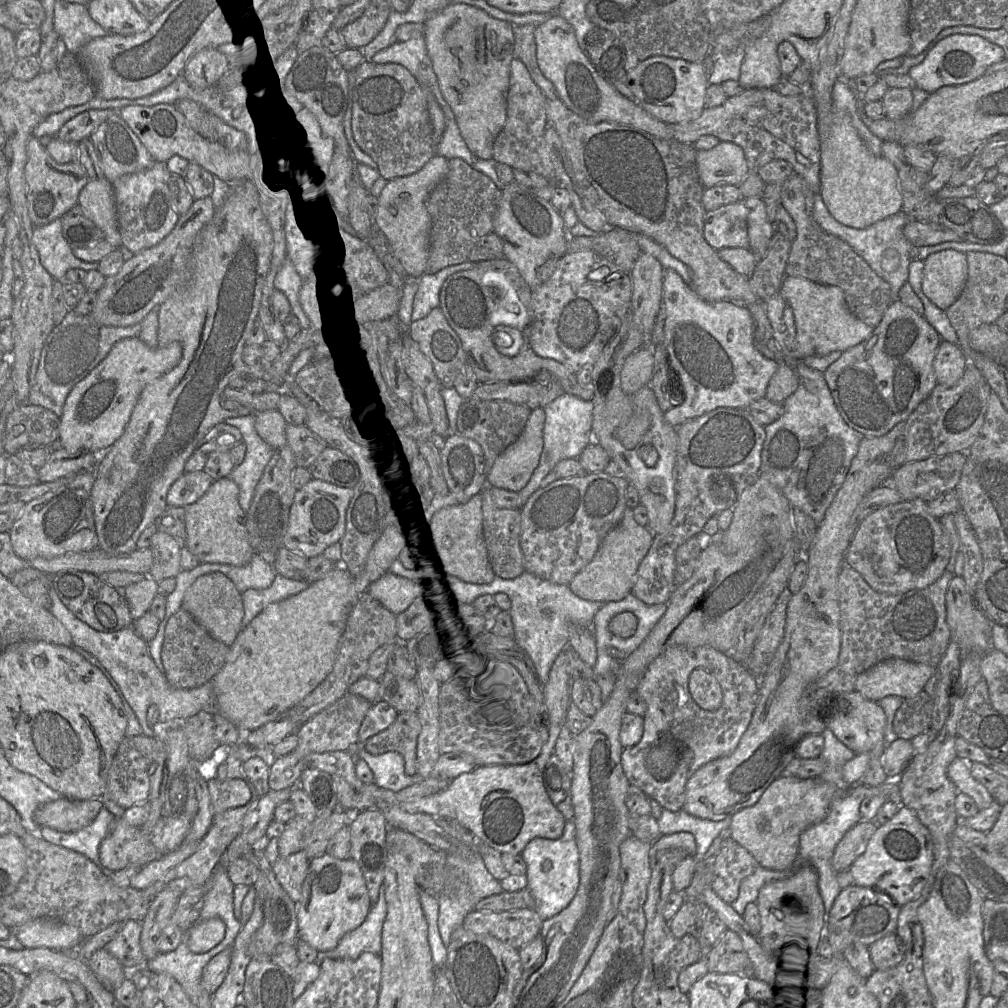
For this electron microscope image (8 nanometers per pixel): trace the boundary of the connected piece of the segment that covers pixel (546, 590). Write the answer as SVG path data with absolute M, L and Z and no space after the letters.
M398 560L389 571L402 578L417 583L423 592L424 586L431 581L441 584L456 602L469 601L475 595L504 593L511 602L506 613L509 614L514 629L514 641L530 659L533 672L542 685L557 655L568 646L570 627L574 624L591 626L591 623L604 603L585 600L575 595L568 585L555 584L526 570L516 578L495 578L487 584L465 582L442 573L427 563L418 569L407 569Z

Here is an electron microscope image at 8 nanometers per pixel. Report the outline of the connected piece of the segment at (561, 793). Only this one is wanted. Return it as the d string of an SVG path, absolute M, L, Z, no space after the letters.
M556 754L550 755L542 770L542 780L546 793L556 806L570 794L571 773L569 773Z

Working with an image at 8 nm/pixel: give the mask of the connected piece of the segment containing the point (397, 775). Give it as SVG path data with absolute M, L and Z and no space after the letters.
M356 745L351 753L356 759L362 759L368 764L374 775L373 783L381 788L397 793L423 780L418 774L409 776L405 773L404 759L398 752L373 755L363 746Z

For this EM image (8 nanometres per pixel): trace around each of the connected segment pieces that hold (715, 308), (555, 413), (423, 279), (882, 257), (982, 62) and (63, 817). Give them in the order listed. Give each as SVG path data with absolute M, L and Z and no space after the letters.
M665 270L663 275L662 286L662 305L665 308L665 322L664 322L664 341L663 344L666 348L669 360L669 376L672 375L672 369L676 372L675 380L680 386L680 390L684 392L685 398L676 401L673 409L664 413L664 420L669 425L678 428L684 422L699 417L719 407L734 407L734 408L747 408L753 401L764 398L768 384L773 375L778 370L778 363L775 360L769 359L762 355L754 345L754 321L748 308L743 305L735 305L730 301L709 302L698 296L691 288L690 284L685 282L684 279L674 270Z
M564 393L544 408L545 422L543 427L543 449L539 463L535 468L526 486L518 492L519 509L527 499L540 488L541 481L555 465L569 458L578 458L582 451L594 440L592 431L593 422L593 400L583 400L572 394Z
M478 262L448 266L435 274L424 274L418 278L418 288L413 298L411 322L426 317L434 308L439 307L439 293L445 280L454 273L470 270Z
M818 190L813 192L812 217L825 232L844 240L879 277L890 285L891 301L899 299L898 293L901 287L908 282L908 266L911 261L909 250L912 247L903 233L905 225L911 221L904 212L899 211L863 229L852 228L833 218Z
M954 34L936 43L921 63L910 68L908 75L915 81L917 88L930 94L943 86L973 81L990 65L1004 59L1004 51L1000 46L978 35Z
M62 796L40 806L34 812L34 821L40 827L60 832L75 832L88 826L103 807L102 799L75 800Z

